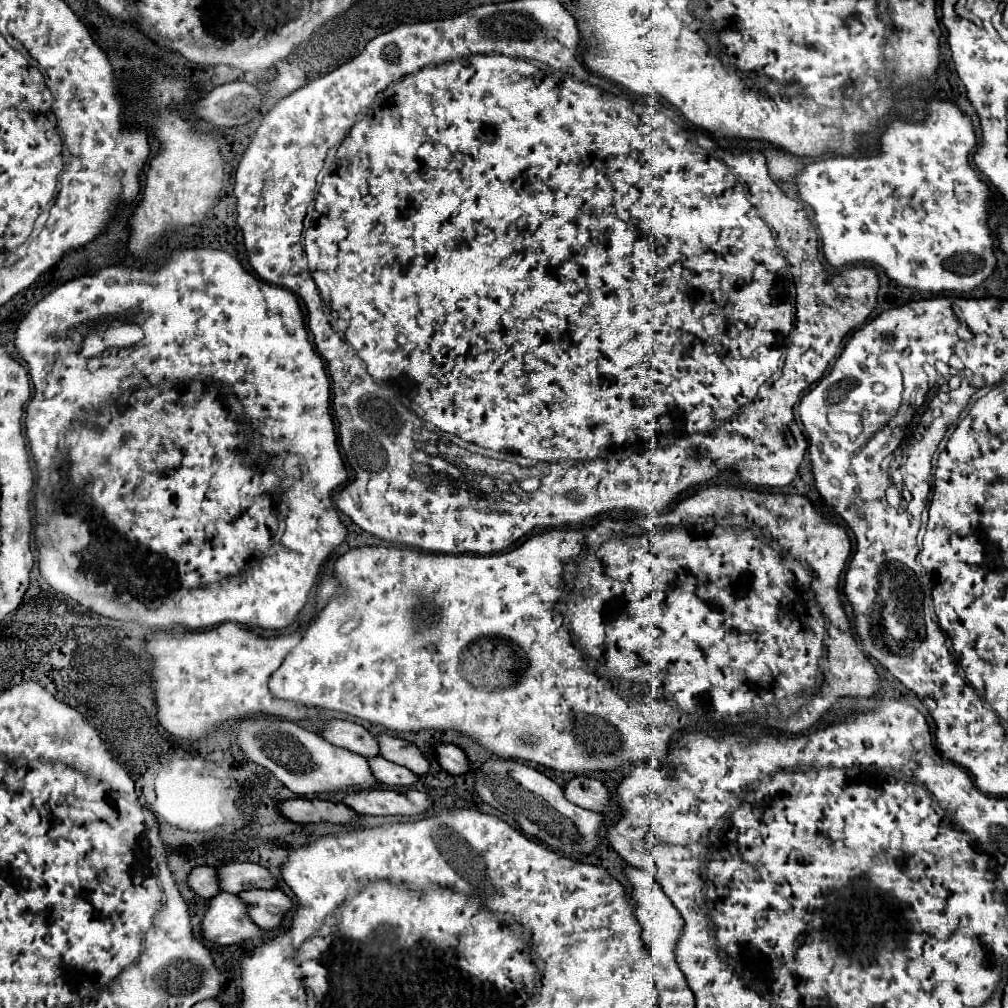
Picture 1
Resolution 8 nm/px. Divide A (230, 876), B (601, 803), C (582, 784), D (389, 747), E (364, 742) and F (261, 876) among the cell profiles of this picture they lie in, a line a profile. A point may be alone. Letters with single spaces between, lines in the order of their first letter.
A F
B C
D
E

